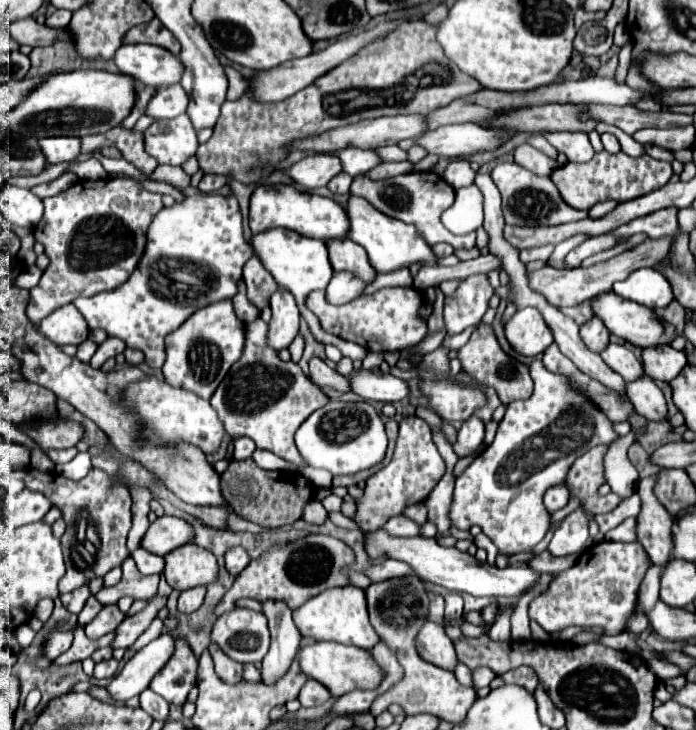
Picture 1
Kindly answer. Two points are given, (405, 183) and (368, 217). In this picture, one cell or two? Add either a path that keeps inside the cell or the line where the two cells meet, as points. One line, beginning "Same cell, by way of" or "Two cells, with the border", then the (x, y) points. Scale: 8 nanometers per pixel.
Two cells, with the border (350, 195), (365, 198), (376, 210), (380, 210), (386, 216), (397, 218), (402, 222), (406, 222), (406, 224), (413, 224), (425, 240)

